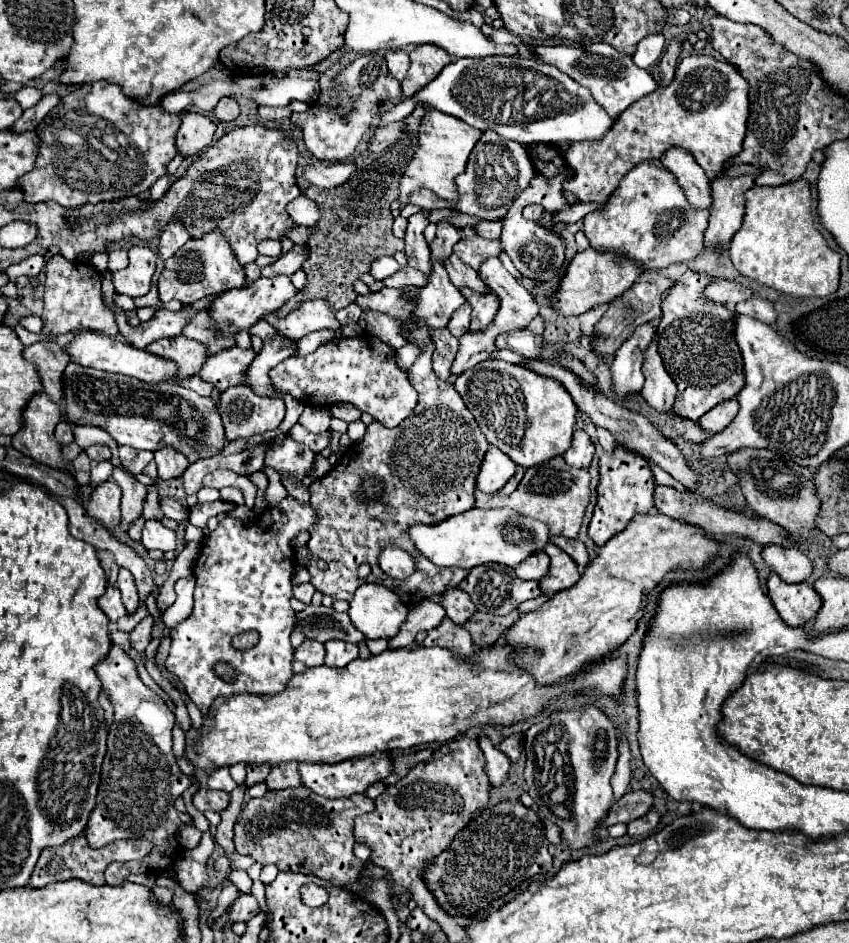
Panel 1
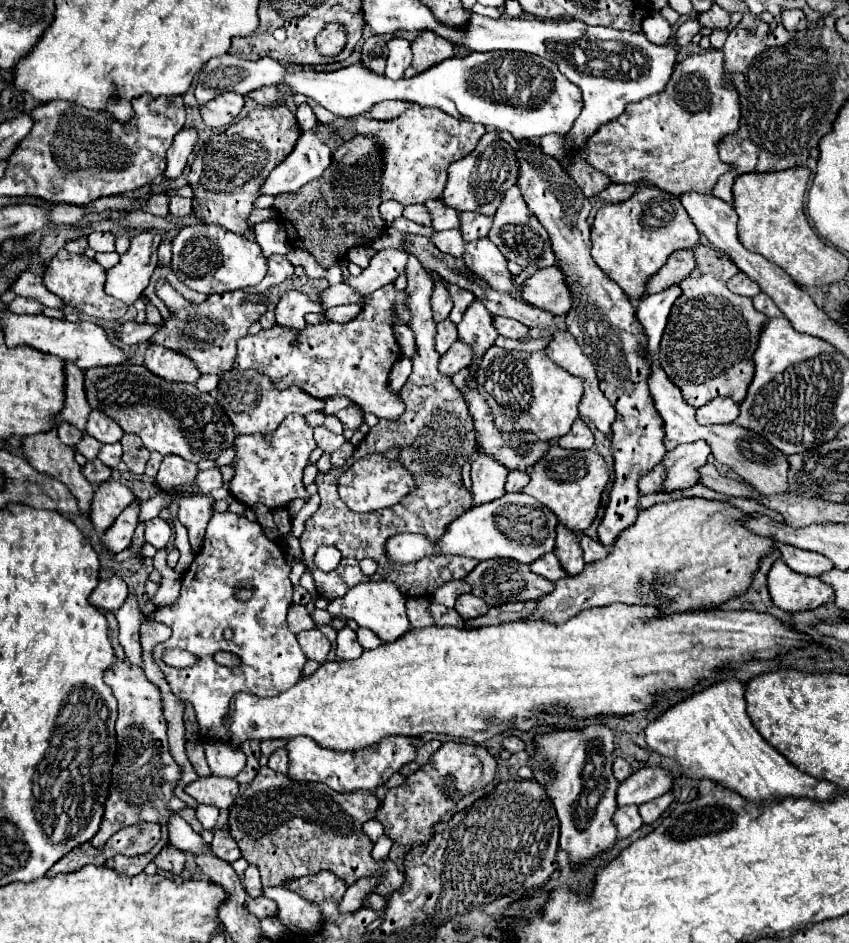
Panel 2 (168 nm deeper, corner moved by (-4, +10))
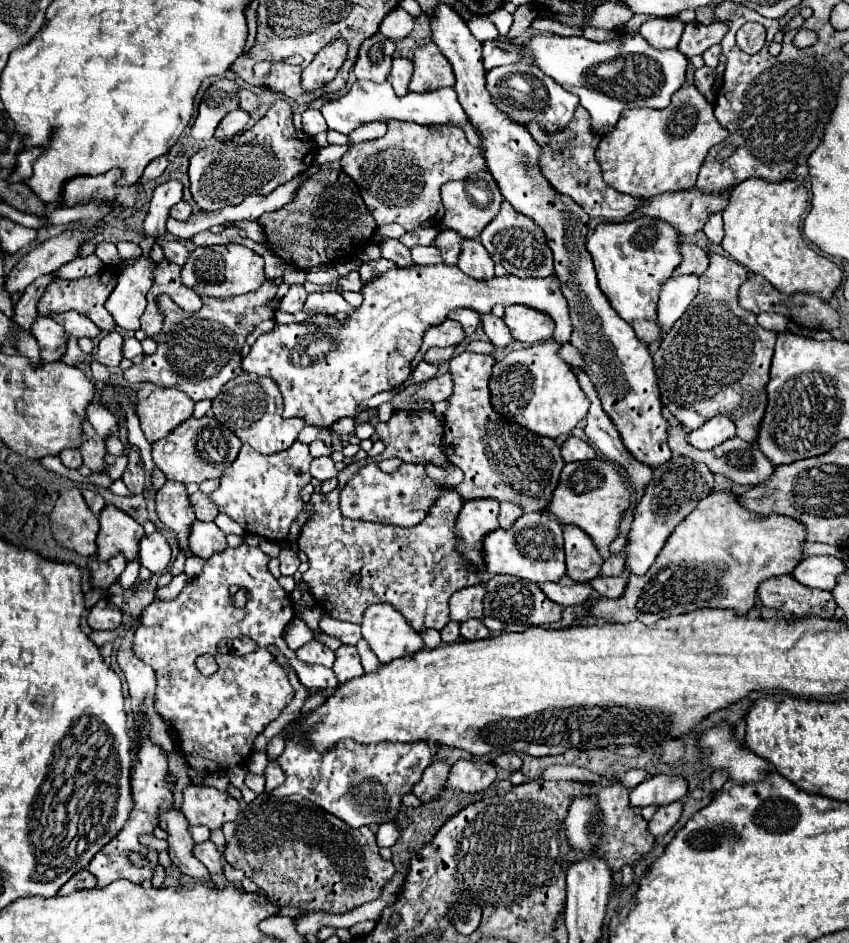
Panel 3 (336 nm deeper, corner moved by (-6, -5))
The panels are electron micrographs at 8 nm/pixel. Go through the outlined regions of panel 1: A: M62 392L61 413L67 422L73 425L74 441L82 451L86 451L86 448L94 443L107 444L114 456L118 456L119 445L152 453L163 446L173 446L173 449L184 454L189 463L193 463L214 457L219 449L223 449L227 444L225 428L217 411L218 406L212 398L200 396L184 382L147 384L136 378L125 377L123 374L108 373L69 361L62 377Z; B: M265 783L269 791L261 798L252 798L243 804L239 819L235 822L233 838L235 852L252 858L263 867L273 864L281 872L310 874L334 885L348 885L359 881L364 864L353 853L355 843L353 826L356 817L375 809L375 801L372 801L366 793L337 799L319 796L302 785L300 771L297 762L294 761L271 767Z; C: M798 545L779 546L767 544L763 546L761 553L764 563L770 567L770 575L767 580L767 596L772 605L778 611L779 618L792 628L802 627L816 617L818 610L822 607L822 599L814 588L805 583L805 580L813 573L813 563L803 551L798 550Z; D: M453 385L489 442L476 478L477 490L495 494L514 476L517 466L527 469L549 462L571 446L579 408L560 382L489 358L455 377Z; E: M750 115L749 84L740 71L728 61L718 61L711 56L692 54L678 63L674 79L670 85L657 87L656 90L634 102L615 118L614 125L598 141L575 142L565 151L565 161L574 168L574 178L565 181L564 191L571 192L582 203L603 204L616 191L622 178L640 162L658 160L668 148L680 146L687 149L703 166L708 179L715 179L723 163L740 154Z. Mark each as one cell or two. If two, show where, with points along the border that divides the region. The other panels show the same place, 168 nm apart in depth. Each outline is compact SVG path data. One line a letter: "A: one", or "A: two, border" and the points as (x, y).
A: two, border (73, 425), (89, 424), (100, 427), (118, 445)
B: two, border (301, 785), (285, 788), (269, 791)
C: two, border (770, 571), (773, 571), (786, 582), (804, 583)
D: two, border (489, 445), (492, 444), (501, 449), (517, 465)
E: one

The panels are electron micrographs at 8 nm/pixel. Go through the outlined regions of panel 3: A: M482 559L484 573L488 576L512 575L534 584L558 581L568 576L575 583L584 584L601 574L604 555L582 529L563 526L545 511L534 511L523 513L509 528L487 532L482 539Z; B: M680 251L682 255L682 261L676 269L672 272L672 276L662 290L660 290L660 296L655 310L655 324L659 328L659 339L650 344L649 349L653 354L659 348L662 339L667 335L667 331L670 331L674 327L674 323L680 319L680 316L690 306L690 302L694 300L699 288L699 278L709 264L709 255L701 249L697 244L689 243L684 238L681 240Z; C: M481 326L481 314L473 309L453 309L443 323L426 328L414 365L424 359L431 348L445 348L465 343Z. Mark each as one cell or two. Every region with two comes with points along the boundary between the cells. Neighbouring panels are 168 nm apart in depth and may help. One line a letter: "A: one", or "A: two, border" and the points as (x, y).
A: two, border (563, 526), (562, 544), (565, 575)
B: two, border (699, 277), (694, 274), (684, 274), (671, 278)
C: two, border (448, 318), (452, 318), (462, 327), (462, 333), (466, 338)

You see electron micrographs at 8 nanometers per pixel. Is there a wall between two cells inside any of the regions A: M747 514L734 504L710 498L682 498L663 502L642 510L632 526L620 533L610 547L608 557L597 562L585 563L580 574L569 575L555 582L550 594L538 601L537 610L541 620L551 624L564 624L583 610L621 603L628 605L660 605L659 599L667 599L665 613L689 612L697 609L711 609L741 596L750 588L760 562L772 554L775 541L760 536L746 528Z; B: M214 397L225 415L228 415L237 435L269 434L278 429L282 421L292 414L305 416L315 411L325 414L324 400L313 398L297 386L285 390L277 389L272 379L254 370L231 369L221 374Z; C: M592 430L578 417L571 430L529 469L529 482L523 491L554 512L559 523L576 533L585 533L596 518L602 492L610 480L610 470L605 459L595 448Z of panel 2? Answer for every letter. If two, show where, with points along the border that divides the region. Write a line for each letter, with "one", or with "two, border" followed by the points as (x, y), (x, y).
A: one
B: one
C: two, border (556, 443), (565, 448), (576, 449), (586, 449), (594, 446)

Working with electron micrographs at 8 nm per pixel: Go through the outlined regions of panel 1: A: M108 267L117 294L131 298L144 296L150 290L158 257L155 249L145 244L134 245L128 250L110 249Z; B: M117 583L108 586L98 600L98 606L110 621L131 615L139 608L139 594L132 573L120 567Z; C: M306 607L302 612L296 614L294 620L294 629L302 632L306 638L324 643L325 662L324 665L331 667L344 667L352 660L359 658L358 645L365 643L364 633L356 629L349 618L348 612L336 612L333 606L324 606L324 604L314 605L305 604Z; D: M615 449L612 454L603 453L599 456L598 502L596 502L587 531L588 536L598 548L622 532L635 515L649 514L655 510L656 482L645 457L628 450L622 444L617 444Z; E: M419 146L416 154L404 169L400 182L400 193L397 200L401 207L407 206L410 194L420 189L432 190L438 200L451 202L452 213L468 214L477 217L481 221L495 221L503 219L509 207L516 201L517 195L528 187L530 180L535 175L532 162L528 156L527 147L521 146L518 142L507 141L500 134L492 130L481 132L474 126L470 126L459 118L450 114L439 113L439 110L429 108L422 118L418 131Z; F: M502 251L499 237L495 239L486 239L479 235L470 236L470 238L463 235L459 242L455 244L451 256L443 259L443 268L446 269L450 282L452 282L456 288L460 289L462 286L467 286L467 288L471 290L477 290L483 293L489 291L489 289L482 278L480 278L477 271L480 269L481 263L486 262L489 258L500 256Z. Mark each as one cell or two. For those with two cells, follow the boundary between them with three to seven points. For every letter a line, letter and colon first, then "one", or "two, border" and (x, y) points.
A: two, border (127, 252), (127, 265), (111, 273)
B: two, border (115, 585), (120, 592), (120, 599), (127, 613)
C: two, border (324, 643), (328, 639), (334, 638), (357, 645)
D: one
E: two, border (483, 133), (467, 157), (465, 170), (455, 178), (459, 194), (455, 207), (459, 212)
F: two, border (452, 253), (464, 263), (476, 271)

